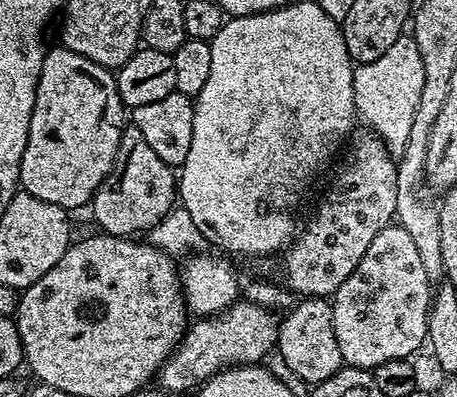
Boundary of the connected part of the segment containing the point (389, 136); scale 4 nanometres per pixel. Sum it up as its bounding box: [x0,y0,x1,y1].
[354,34,423,158]

